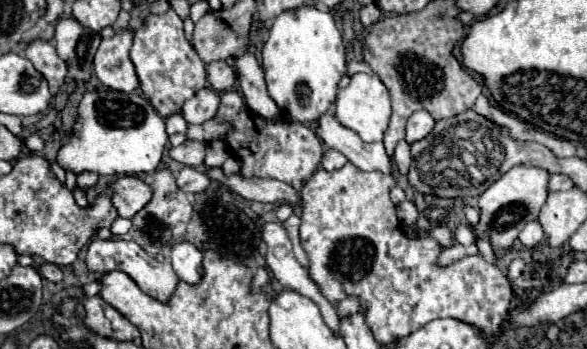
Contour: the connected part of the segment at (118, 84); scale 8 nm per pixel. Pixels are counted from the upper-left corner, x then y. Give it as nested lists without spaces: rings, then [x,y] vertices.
[[[123,30],[109,40],[101,40],[101,46],[93,60],[93,74],[107,86],[119,92],[133,92],[139,86],[135,66],[129,58],[133,44],[131,30]]]

